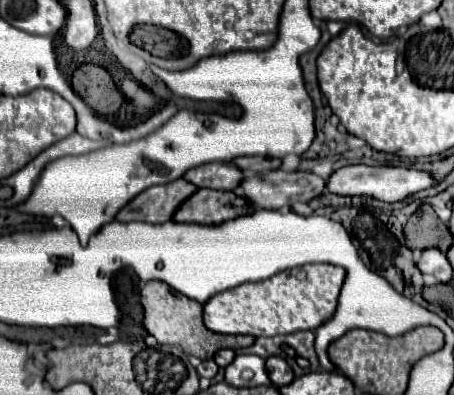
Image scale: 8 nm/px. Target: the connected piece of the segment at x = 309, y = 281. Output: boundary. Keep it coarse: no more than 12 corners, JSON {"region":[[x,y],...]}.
{"region":[[301,265],[203,305],[215,333],[273,337],[333,317],[345,269]]}

